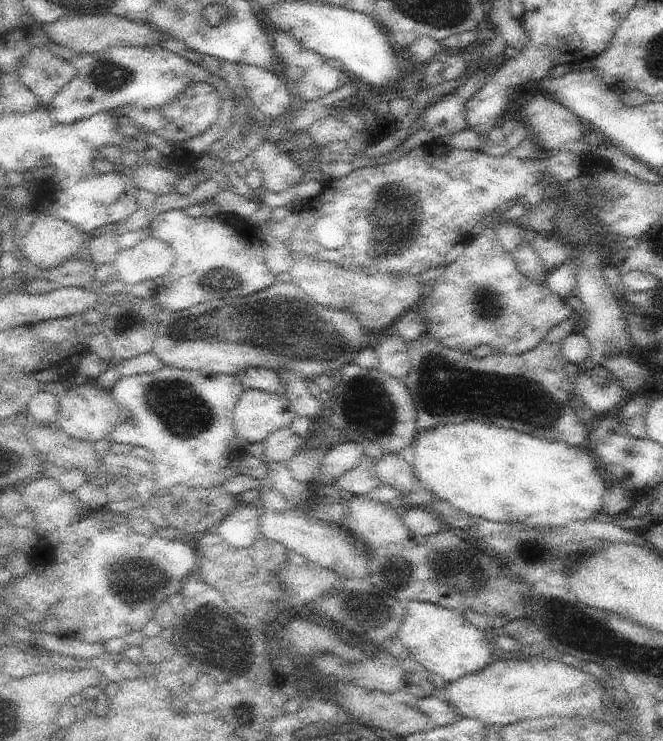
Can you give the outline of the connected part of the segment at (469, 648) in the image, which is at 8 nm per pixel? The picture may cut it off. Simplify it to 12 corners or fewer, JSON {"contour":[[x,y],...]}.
{"contour":[[405,603],[397,636],[447,683],[494,658],[489,632],[434,603]]}

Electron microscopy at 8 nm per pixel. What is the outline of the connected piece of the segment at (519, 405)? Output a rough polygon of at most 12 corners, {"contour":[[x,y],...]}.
{"contour":[[407,341],[419,432],[480,420],[586,448],[561,349],[521,355]]}

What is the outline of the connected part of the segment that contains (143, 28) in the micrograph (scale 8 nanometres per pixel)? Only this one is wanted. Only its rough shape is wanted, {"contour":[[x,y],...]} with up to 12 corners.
{"contour":[[112,13],[68,15],[41,30],[77,53],[152,46],[167,38],[151,23]]}

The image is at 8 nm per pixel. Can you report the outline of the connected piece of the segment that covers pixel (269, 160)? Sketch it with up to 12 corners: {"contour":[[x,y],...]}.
{"contour":[[264,139],[252,154],[264,185],[281,193],[302,180],[302,168]]}

